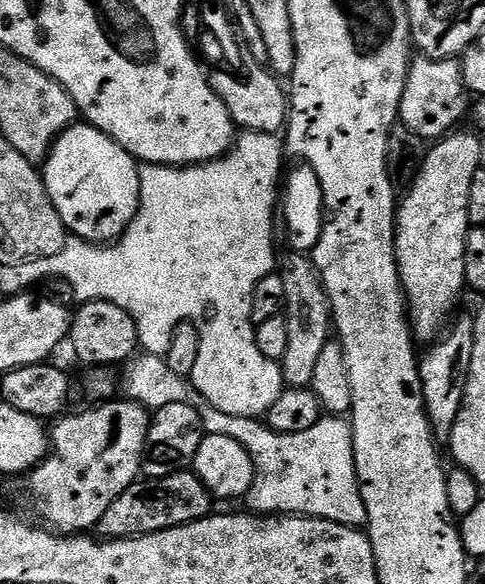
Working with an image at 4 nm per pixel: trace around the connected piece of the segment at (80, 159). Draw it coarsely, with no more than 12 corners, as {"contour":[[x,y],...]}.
{"contour":[[88,122],[57,135],[45,189],[78,240],[121,239],[138,161]]}

